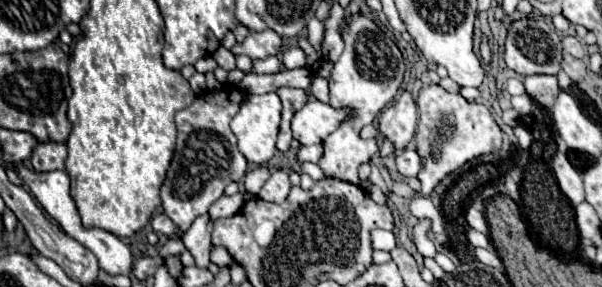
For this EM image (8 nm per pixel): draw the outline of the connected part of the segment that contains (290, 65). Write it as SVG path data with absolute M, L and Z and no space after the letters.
M289 47L283 53L283 65L287 69L299 69L299 67L303 67L305 65L305 53L299 47Z

